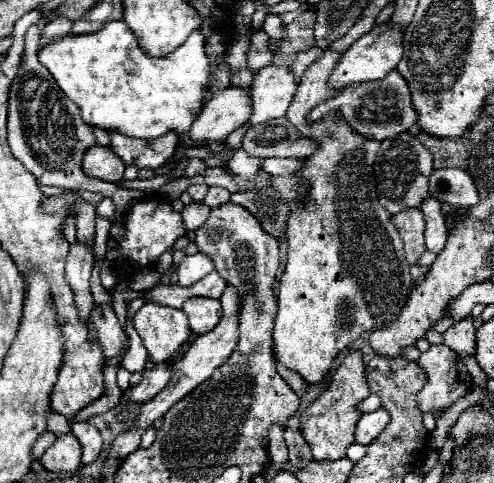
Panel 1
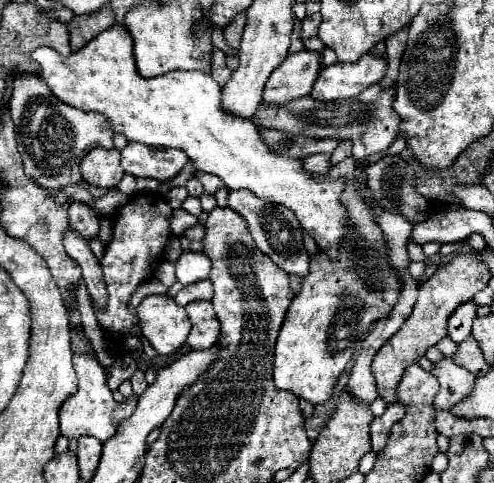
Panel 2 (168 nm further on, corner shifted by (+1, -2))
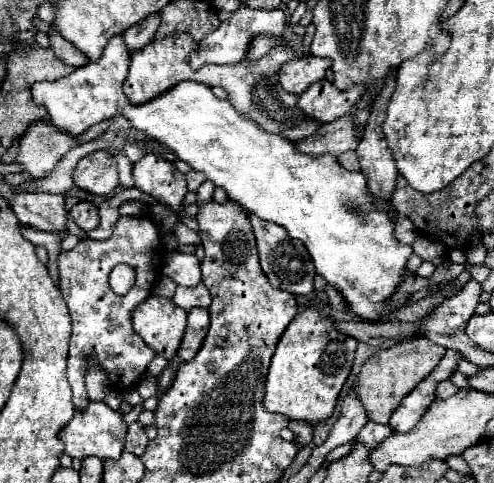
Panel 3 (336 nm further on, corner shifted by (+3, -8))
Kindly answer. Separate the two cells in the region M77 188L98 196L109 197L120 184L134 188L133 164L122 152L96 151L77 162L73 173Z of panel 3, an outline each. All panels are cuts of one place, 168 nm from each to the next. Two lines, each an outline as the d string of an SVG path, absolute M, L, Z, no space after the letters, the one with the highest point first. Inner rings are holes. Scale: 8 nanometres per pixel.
M105 150L93 152L77 162L72 178L77 188L109 197L119 184L117 162L112 153Z
M114 151L112 156L117 162L120 186L123 186L126 189L134 188L135 183L133 180L133 164L131 164L128 157L126 157L122 152Z

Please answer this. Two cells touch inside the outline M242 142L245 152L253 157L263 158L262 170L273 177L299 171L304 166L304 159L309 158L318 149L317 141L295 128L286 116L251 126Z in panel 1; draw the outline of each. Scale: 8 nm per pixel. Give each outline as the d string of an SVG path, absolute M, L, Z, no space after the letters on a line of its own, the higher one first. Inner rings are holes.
M286 116L251 126L242 142L245 152L263 159L307 159L318 149L317 141L295 128Z
M270 157L263 159L262 170L268 175L281 176L291 174L303 168L304 159Z

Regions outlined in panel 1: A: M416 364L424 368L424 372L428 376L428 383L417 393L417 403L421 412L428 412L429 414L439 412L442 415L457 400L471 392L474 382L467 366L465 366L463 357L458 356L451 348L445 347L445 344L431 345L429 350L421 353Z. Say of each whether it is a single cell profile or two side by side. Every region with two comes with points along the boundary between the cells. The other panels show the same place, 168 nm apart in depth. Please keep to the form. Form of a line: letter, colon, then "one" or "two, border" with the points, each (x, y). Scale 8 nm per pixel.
A: one

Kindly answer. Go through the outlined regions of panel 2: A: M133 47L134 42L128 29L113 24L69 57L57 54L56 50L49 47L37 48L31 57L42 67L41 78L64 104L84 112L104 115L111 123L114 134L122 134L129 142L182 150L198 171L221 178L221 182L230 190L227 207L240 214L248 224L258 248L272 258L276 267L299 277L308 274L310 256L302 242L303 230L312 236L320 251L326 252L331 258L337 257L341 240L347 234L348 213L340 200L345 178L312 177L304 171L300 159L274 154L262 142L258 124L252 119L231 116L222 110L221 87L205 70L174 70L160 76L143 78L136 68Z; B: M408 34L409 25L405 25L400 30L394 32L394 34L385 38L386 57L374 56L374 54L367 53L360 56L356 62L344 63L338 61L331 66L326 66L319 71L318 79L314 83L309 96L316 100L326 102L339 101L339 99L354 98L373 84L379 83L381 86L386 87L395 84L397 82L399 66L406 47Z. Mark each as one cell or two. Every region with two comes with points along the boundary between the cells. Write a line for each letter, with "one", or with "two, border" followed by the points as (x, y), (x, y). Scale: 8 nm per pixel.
A: two, border (230, 191), (246, 189), (259, 197), (285, 205), (303, 229)
B: two, border (386, 57), (387, 67), (379, 82)

